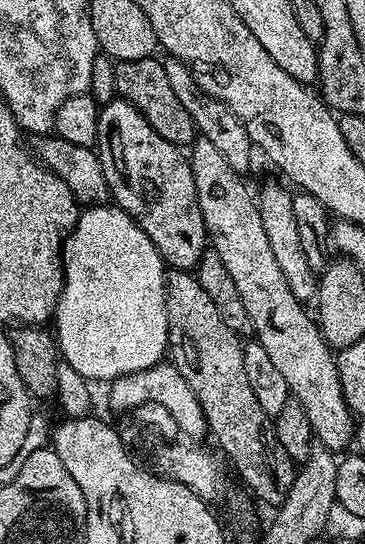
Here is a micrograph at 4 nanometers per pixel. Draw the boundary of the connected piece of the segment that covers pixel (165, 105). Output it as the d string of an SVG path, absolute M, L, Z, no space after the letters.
M159 58L139 59L138 61L122 61L116 63L114 67L114 85L119 98L125 99L146 121L150 121L150 126L154 133L159 133L170 145L181 149L191 148L198 138L198 129L194 121L190 121L190 113L182 109L182 101L170 89L170 81L166 77L166 69Z

